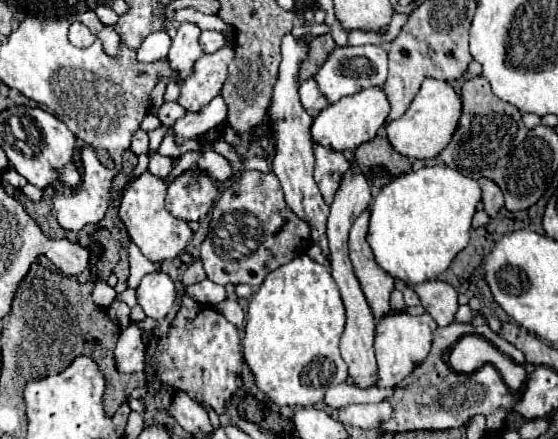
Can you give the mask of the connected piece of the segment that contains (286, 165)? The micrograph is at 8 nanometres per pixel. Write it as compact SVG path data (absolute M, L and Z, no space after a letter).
M292 32L282 38L282 62L280 62L280 72L278 72L278 82L274 86L272 94L272 104L268 110L270 122L272 122L272 132L276 138L276 152L272 158L272 172L278 176L282 188L284 188L284 198L286 204L298 214L302 220L306 220L312 228L312 240L318 242L328 254L328 240L326 240L326 220L328 220L328 206L324 204L320 190L316 188L314 182L314 156L312 156L312 140L310 140L310 124L312 116L306 112L306 108L300 104L298 88L300 88L300 64L304 56L308 54L308 42L296 38Z

